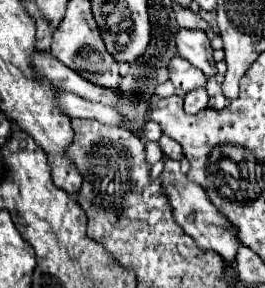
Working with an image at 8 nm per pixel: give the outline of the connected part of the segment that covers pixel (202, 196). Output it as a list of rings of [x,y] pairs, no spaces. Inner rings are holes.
[[[164,157],[164,161],[166,161],[166,165],[164,165],[162,179],[164,179],[164,187],[166,187],[168,197],[170,197],[170,205],[174,207],[174,217],[176,217],[176,221],[186,229],[186,233],[196,241],[198,247],[202,247],[202,249],[212,249],[212,251],[216,251],[218,255],[222,255],[222,259],[224,259],[226,263],[234,263],[234,261],[236,261],[238,247],[240,247],[236,227],[224,217],[224,213],[220,213],[220,211],[212,205],[212,201],[208,201],[204,189],[198,187],[196,183],[192,183],[192,181],[180,171],[180,163],[178,163],[178,161],[168,159],[168,157]]]

